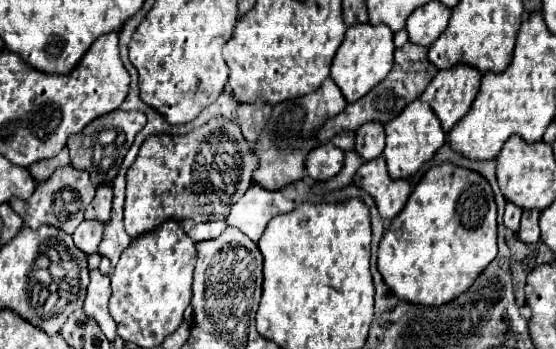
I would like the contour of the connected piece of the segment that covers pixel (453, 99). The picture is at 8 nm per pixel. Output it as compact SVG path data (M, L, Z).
M466 63L454 65L450 69L438 71L432 83L420 95L426 103L430 103L432 111L438 115L442 129L448 133L456 121L468 113L474 95L478 93L482 73Z

